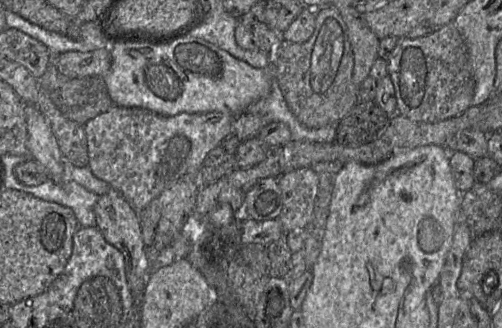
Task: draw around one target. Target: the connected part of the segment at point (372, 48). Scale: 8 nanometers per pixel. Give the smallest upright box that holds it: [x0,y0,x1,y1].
[342,16,379,86]

